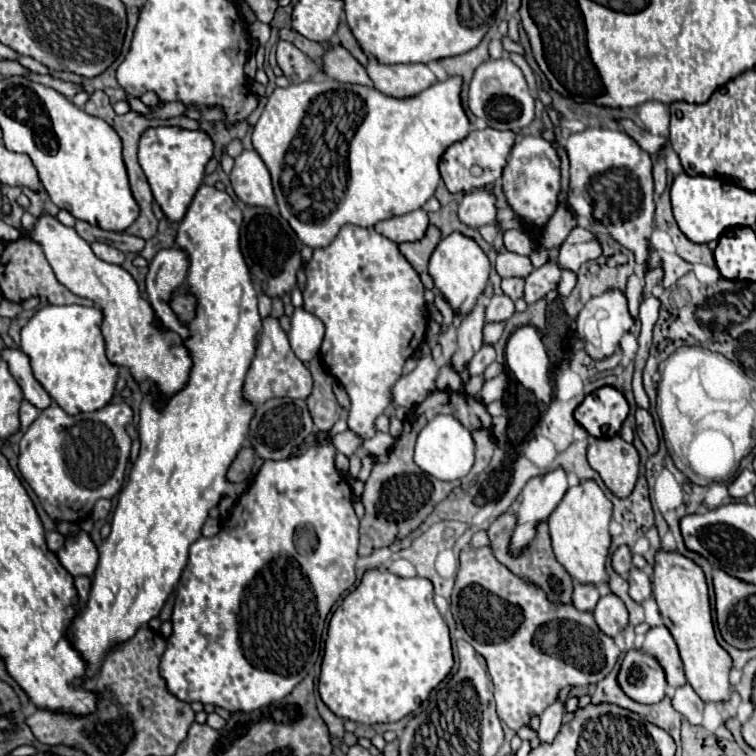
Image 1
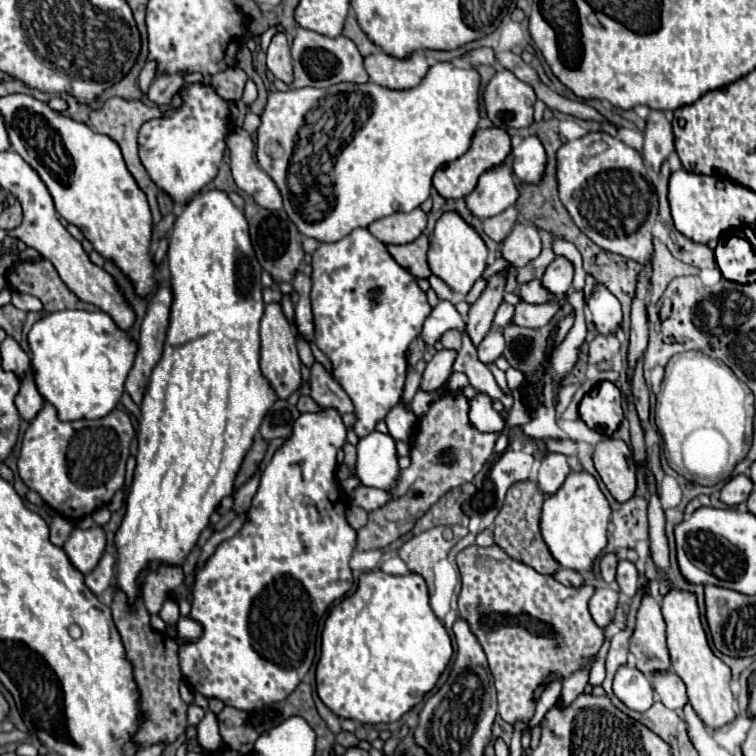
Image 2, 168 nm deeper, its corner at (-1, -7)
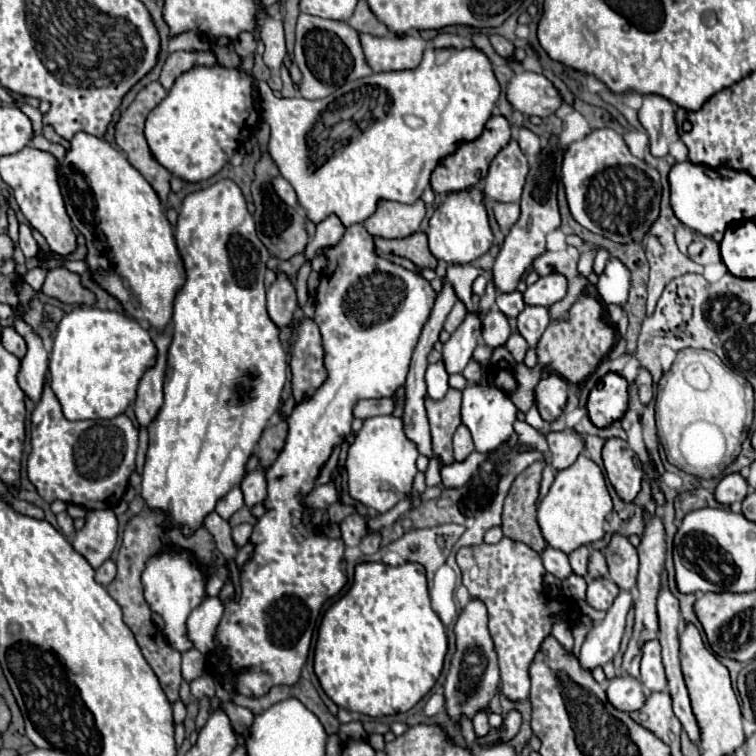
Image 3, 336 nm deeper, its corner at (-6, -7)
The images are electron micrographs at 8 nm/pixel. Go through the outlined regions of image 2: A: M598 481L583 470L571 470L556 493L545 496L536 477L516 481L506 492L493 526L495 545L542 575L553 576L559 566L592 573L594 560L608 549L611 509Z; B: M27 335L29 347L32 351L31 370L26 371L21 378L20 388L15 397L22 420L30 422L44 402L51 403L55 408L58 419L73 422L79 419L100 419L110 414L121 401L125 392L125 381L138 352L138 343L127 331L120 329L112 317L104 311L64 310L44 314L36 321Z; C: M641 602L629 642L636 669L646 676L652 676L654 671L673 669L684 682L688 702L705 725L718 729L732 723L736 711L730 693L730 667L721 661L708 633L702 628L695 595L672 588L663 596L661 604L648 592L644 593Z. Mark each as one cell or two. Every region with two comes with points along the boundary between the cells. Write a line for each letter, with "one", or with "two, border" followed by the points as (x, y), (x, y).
A: two, border (545, 496), (539, 515), (539, 530), (549, 553), (559, 565)
B: two, border (32, 370), (37, 391), (45, 401)
C: two, border (661, 604), (660, 611), (665, 623), (666, 646), (671, 667)

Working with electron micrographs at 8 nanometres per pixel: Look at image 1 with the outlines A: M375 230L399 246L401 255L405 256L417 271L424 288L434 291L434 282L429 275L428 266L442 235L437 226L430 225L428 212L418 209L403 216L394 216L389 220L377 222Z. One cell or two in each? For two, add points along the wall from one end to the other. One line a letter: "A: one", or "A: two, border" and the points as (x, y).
A: two, border (430, 225), (420, 239), (397, 244)

